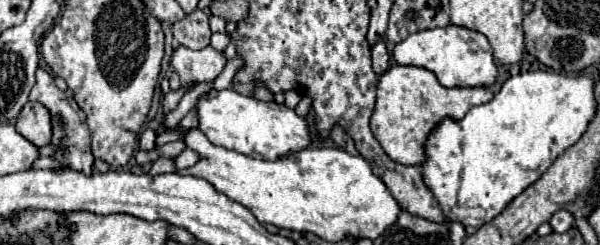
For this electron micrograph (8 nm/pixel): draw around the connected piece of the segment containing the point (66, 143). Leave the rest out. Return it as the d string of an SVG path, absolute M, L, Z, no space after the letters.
M42 67L36 71L36 85L30 91L30 101L38 101L42 103L52 117L52 145L56 147L54 159L66 167L66 169L76 169L84 175L92 175L92 165L94 165L94 155L90 151L90 133L88 133L88 123L86 123L86 115L84 111L76 105L74 99L68 99L54 83L52 75L48 71L44 71Z

